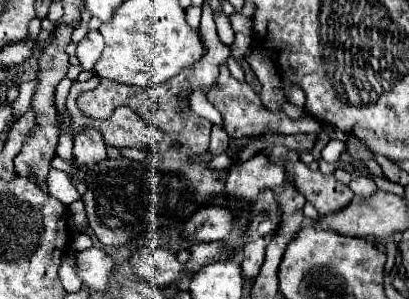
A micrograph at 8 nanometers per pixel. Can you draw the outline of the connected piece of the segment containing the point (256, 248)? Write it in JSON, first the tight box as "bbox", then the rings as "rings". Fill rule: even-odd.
{"bbox":[243,237,267,277],"rings":[[[259,237],[257,243],[251,243],[251,245],[245,245],[243,247],[243,273],[247,277],[255,277],[259,273],[259,267],[261,267],[261,261],[265,259],[265,247],[267,247],[267,237]]]}

